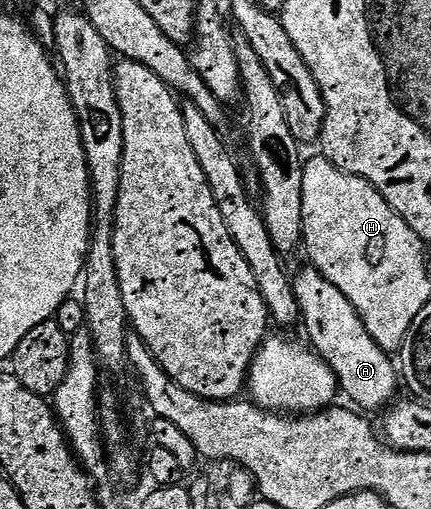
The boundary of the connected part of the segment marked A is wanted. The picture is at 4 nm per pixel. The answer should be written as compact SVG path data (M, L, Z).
M308 265L292 279L299 316L308 335L307 342L320 359L335 373L337 386L359 410L379 412L389 406L400 387L397 366L389 352L381 349L370 337L360 314L332 282L326 280L314 265Z

